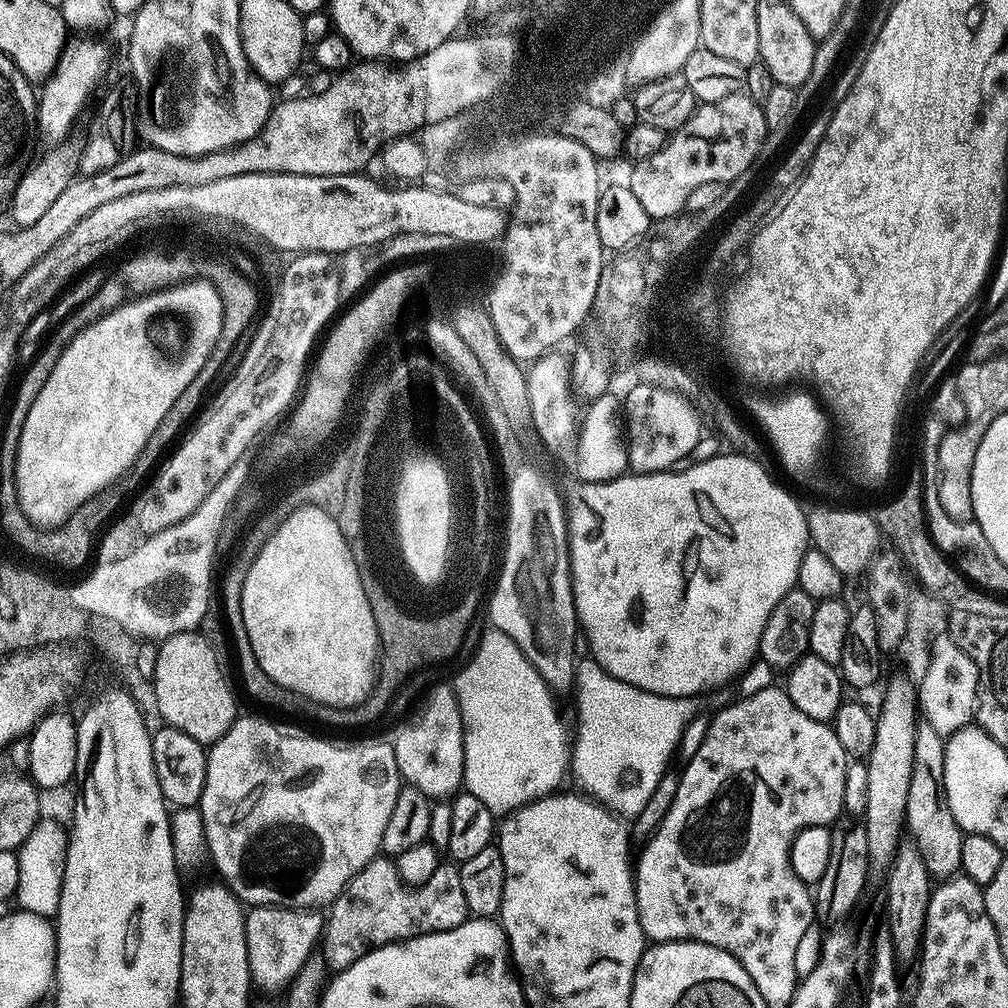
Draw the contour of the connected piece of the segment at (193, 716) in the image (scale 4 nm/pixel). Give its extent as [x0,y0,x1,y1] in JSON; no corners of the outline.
[154,630,238,746]

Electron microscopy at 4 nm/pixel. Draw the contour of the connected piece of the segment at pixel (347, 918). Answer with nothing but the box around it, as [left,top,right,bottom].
[324,859,469,970]

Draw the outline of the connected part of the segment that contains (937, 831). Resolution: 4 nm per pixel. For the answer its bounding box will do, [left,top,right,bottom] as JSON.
[906,723,964,882]

